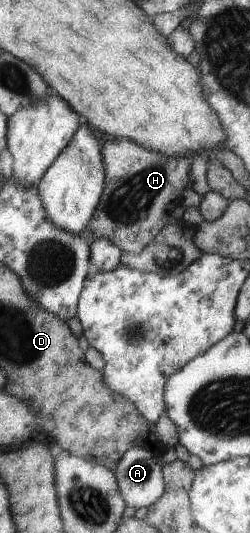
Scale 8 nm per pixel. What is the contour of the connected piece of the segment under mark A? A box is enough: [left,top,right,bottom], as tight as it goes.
[114,444,165,506]

